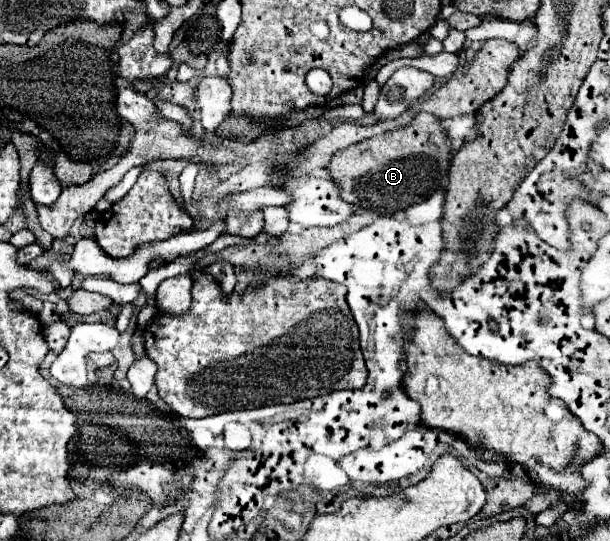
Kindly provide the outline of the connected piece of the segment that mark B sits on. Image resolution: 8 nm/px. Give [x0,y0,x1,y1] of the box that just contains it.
[327,112,449,212]

